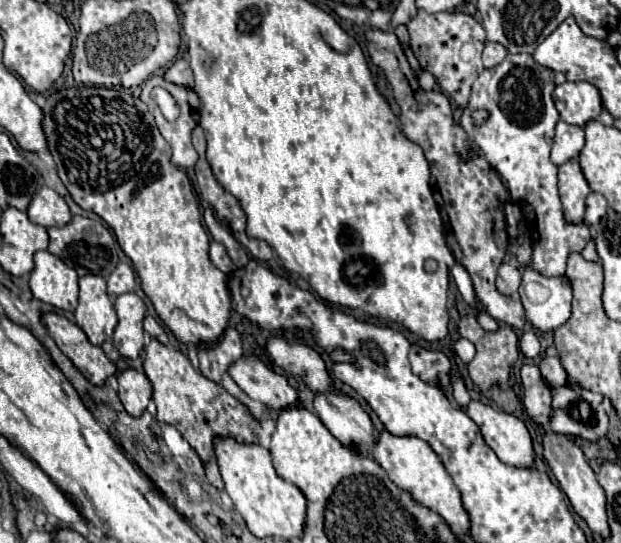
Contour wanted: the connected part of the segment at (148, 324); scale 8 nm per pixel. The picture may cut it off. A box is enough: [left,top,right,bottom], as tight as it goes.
[145,315,165,339]

